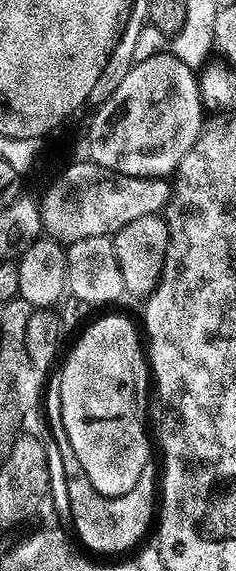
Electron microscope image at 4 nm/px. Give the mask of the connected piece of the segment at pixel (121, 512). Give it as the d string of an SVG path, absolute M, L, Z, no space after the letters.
M58 377L46 379L45 389L41 394L41 411L47 417L47 430L55 441L55 450L59 453L59 466L63 469L63 490L67 493L67 510L71 513L71 522L75 525L74 537L84 542L90 553L123 554L126 550L134 551L144 541L147 529L152 529L157 518L157 470L148 464L141 472L141 480L129 492L121 496L101 496L93 484L89 484L89 476L85 476L85 468L81 468L81 460L73 456L73 444L69 444L69 436L65 436L65 424L61 420L61 392Z

